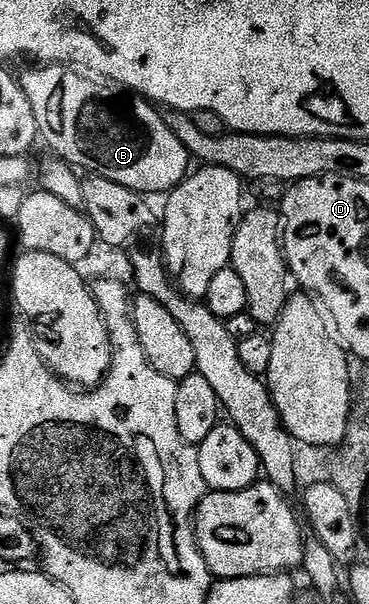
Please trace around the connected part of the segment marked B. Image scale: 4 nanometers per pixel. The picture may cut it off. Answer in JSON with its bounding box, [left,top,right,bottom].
[19,65,191,197]

